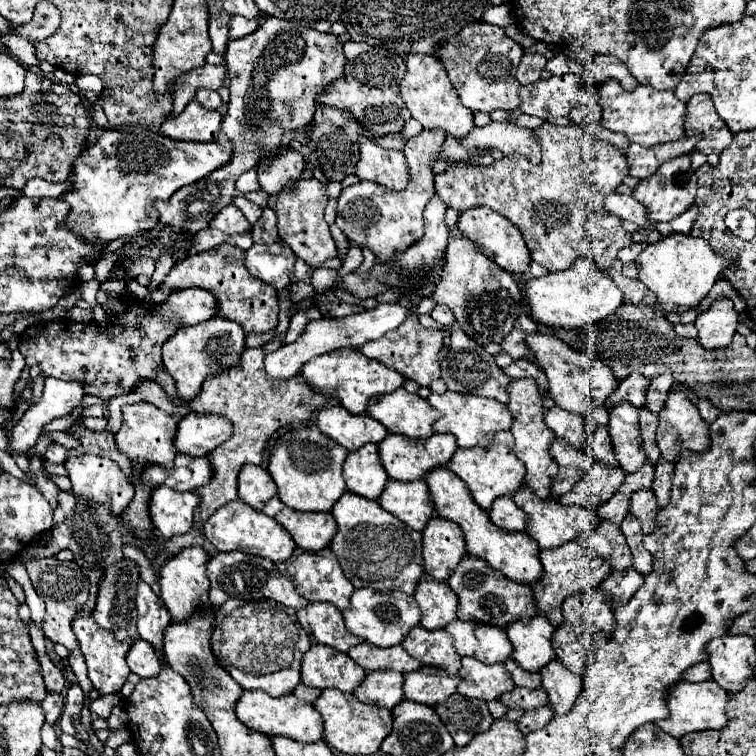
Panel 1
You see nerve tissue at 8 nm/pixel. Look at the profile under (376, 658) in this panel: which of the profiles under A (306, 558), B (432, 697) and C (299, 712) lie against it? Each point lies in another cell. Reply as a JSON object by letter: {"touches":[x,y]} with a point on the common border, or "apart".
{"A":"apart","B":{"touches":[413,671]},"C":"apart"}

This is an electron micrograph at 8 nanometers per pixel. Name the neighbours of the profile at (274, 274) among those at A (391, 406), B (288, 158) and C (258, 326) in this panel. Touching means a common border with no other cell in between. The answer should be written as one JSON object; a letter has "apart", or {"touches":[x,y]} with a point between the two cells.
{"A":"apart","B":"apart","C":{"touches":[256,277]}}

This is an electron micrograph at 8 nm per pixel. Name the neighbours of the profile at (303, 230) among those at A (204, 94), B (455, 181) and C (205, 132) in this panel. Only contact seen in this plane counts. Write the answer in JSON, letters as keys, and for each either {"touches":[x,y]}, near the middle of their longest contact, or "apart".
{"A":"apart","B":"apart","C":"apart"}

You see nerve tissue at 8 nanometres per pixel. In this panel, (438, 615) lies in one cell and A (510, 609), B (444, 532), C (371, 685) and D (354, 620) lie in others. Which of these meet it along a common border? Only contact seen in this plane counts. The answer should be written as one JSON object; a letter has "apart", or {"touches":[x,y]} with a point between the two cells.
{"A":{"touches":[456,596]},"B":{"touches":[434,578]},"C":"apart","D":{"touches":[419,608]}}

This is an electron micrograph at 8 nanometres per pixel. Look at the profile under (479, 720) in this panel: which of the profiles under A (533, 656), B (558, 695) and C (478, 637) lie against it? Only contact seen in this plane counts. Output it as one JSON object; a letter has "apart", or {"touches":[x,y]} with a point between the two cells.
{"A":"apart","B":"apart","C":"apart"}

